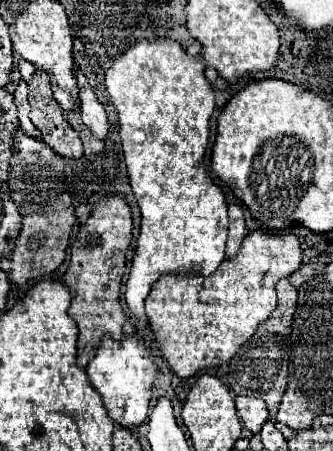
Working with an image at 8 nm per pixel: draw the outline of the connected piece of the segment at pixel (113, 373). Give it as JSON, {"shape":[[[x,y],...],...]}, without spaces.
{"shape":[[[131,335],[123,341],[113,341],[111,337],[103,337],[97,355],[87,365],[87,375],[93,389],[101,393],[103,405],[113,423],[117,427],[137,431],[145,421],[145,417],[149,415],[151,387],[157,379],[157,363],[153,359],[153,353],[143,345],[143,341],[137,335]]]}

